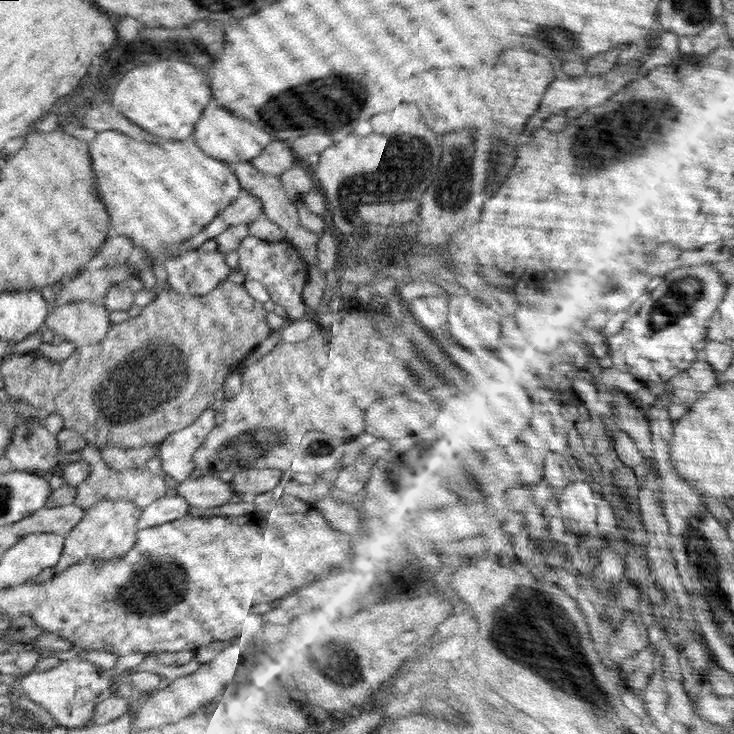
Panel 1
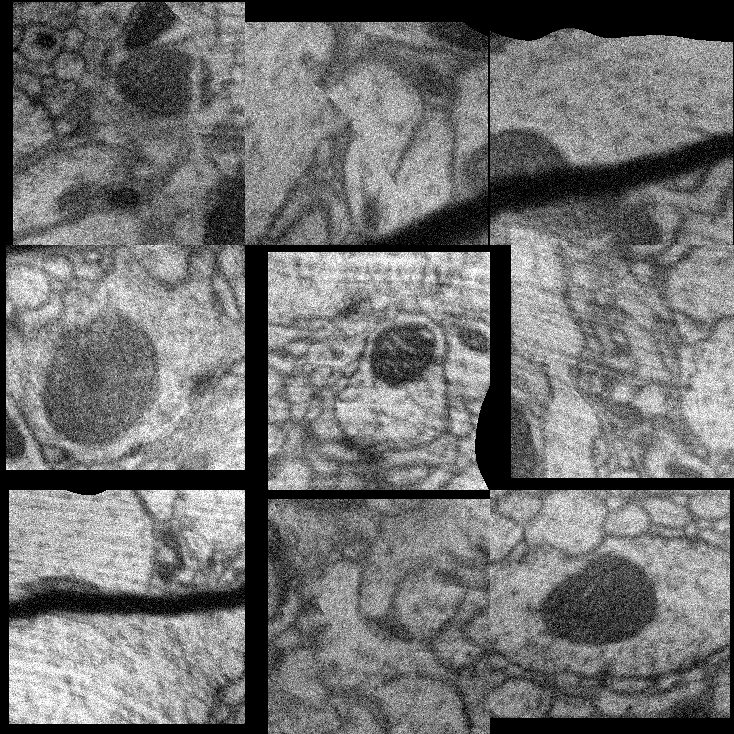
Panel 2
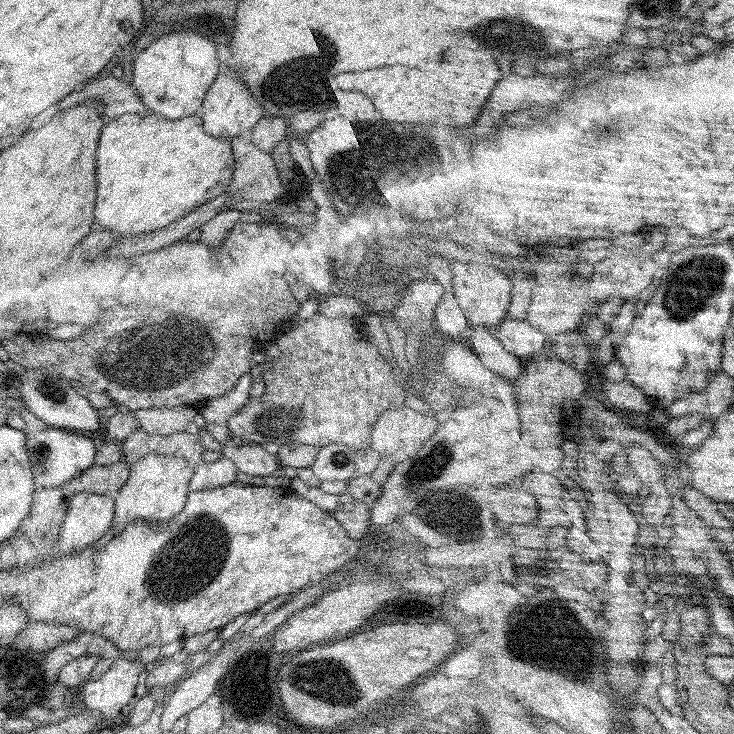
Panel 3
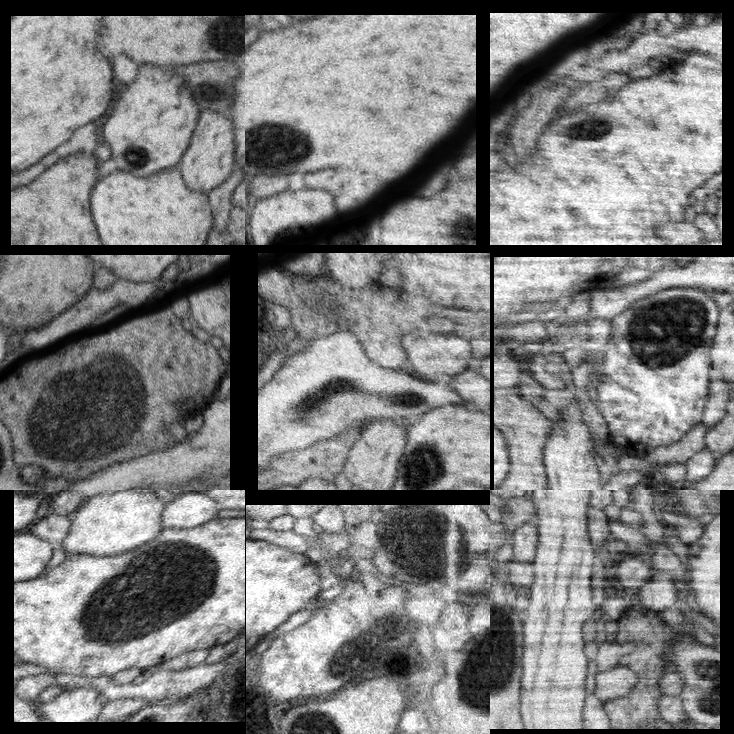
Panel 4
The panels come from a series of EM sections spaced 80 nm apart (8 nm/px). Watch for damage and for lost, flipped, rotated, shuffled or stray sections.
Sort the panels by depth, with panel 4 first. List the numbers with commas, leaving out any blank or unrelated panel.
4, 2, 3, 1

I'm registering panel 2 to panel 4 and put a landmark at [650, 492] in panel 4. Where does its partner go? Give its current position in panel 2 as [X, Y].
[656, 285]

